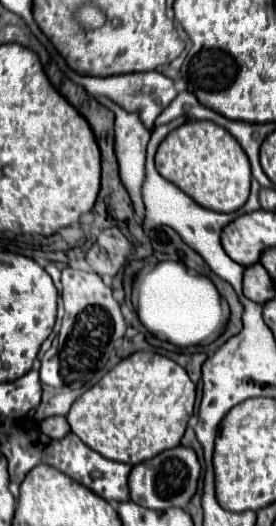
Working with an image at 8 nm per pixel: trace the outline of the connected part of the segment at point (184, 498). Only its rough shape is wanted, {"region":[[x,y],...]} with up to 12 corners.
{"region":[[191,448],[133,466],[131,500],[149,510],[185,508],[197,490]]}

